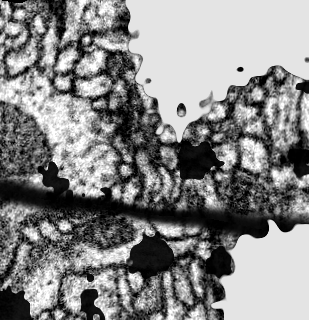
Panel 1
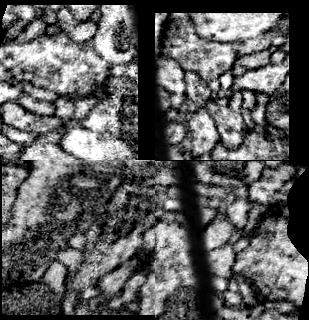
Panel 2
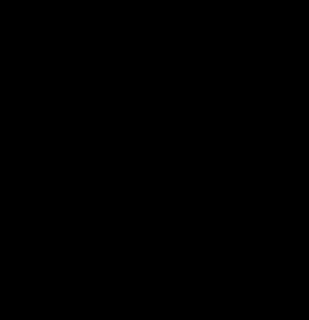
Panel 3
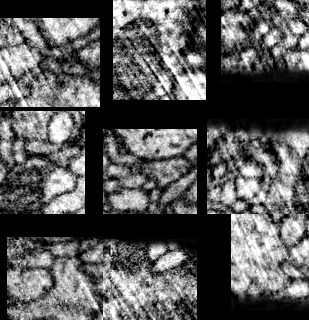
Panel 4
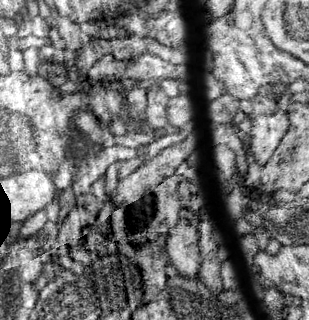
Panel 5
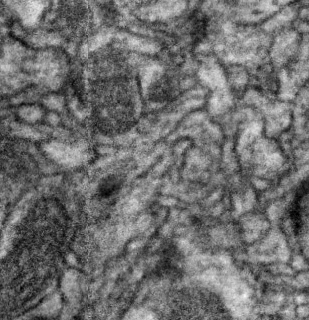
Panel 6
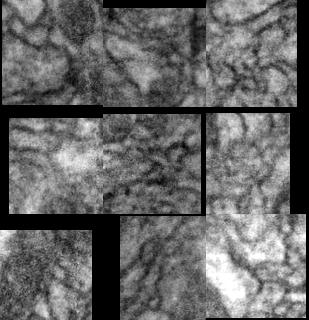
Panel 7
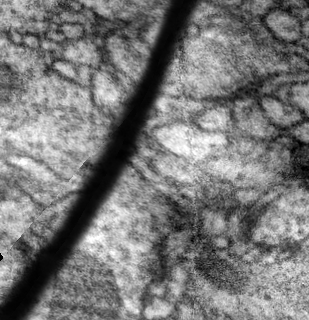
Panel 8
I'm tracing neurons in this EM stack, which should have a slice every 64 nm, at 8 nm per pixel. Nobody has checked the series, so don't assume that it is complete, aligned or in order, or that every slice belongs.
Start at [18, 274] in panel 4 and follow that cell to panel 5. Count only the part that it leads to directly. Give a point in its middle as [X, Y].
[181, 247]

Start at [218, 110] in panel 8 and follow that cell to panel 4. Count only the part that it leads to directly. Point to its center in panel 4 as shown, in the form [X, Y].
[42, 260]

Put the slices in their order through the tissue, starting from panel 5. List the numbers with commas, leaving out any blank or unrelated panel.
5, 6, 7, 2, 1, 4, 8

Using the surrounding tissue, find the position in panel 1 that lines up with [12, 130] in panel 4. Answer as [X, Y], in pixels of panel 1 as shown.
[307, 197]

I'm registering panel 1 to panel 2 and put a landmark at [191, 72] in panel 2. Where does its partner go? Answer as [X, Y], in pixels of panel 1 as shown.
[257, 125]

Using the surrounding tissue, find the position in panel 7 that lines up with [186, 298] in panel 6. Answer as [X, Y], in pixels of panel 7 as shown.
[202, 300]

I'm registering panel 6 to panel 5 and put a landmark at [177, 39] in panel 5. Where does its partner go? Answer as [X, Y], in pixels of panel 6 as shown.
[264, 164]

